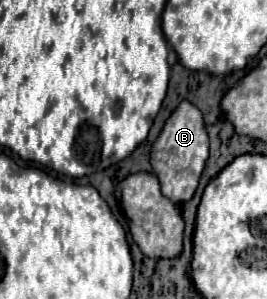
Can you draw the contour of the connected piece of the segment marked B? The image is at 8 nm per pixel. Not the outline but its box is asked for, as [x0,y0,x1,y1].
[150,101,208,207]

